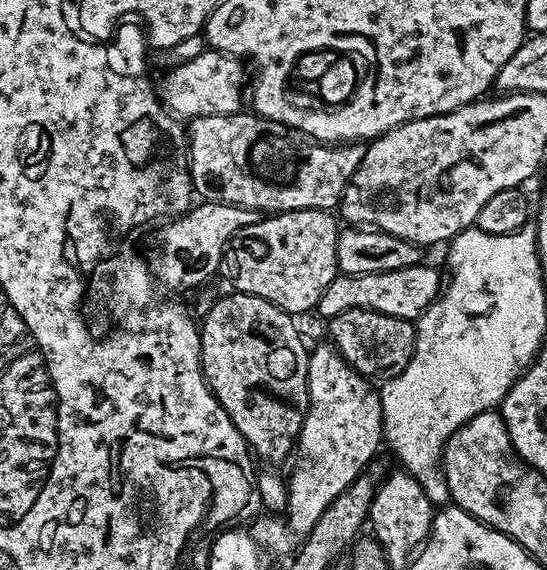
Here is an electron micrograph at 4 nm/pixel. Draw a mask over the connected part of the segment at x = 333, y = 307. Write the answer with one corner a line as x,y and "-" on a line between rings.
427,264
410,268
394,268
394,272
366,272
365,274
337,273
334,280
322,292
318,314
324,320
338,316
338,312
350,312
350,308
362,308
382,312
386,316
398,316
407,322
419,320
426,307
438,296
436,270

